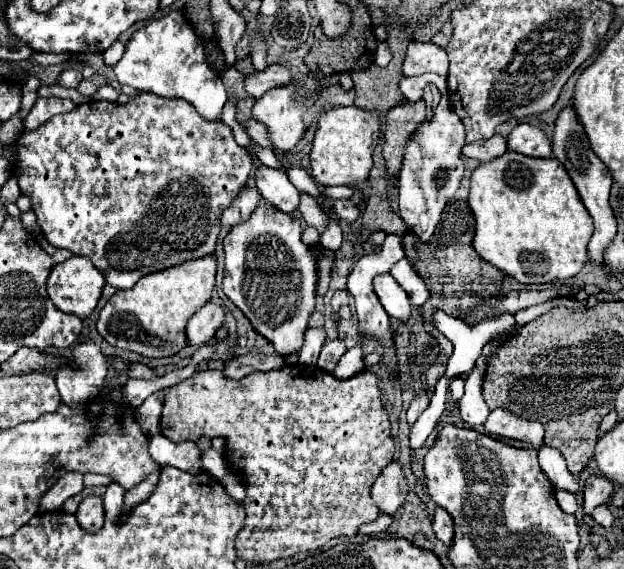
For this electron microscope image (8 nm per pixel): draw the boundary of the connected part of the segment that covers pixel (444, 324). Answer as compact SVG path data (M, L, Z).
M436 310L431 317L431 325L452 342L454 350L448 360L446 374L448 376L460 376L468 374L480 356L480 350L488 342L490 336L496 332L510 328L514 322L512 314L504 314L494 320L486 320L478 324L476 328L464 326L460 318L446 315L442 310Z

